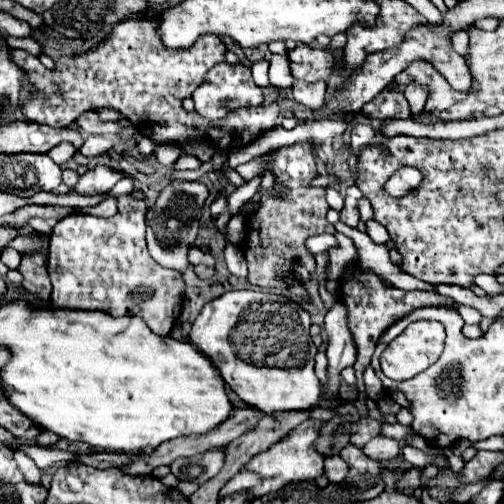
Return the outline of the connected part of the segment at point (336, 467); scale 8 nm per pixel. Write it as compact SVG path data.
M339 454L325 458L325 476L329 483L341 484L348 473L347 463Z

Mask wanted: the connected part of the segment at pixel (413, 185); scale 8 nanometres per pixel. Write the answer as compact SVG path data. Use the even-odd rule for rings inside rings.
M401 166L383 186L385 194L391 198L403 198L405 194L409 194L411 190L417 190L417 186L421 186L423 174L421 170L413 168L413 166Z

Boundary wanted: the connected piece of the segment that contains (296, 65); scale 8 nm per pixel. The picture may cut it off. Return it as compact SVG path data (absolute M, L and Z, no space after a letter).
M297 44L297 48L291 50L287 56L291 62L291 74L297 80L307 82L327 80L337 64L335 54L331 50L313 48L311 44Z

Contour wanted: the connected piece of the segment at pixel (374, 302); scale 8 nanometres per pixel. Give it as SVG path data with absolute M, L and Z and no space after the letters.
M351 264L345 268L343 276L339 278L339 298L341 302L347 306L347 324L349 330L353 334L355 346L357 346L357 362L355 362L355 370L357 370L357 398L353 400L355 408L359 410L361 418L367 416L367 392L365 392L365 384L363 384L363 372L367 368L369 356L375 350L375 340L379 340L379 336L391 326L395 324L401 316L407 316L409 312L413 312L415 308L425 308L425 306L447 306L451 308L455 302L449 296L441 296L437 292L425 292L425 290L415 290L415 292L405 292L393 286L387 286L373 270L365 270L359 264Z

